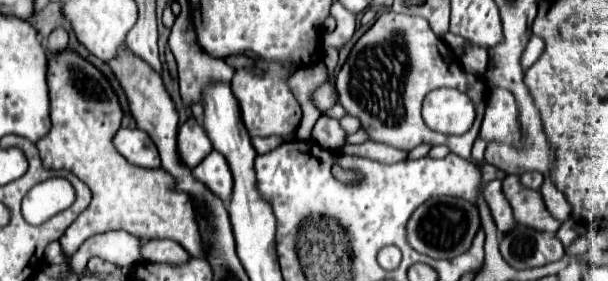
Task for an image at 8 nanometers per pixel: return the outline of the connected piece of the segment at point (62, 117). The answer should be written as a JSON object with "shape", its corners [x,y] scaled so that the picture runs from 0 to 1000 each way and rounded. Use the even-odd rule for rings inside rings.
{"shape":[[[95,189],[79,224],[82,416],[86,459],[66,495],[66,559],[72,587],[105,594],[138,644],[151,680],[151,722],[99,843],[109,915],[158,829],[204,815],[234,858],[283,851],[296,865],[313,915],[336,915],[336,865],[322,801],[316,701],[289,680],[289,644],[266,594],[240,601],[211,580],[188,523],[184,480],[197,459],[201,388],[178,281],[125,189]]]}

